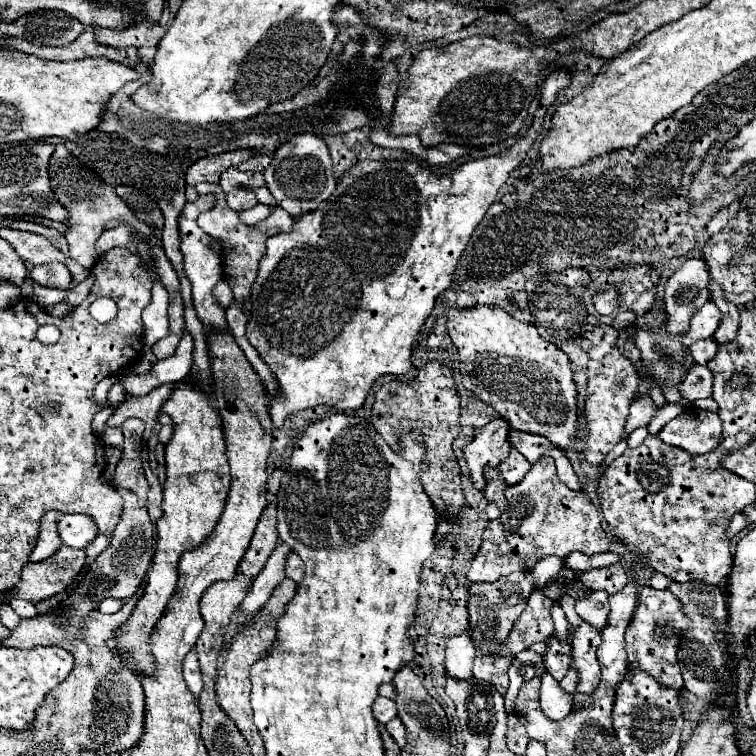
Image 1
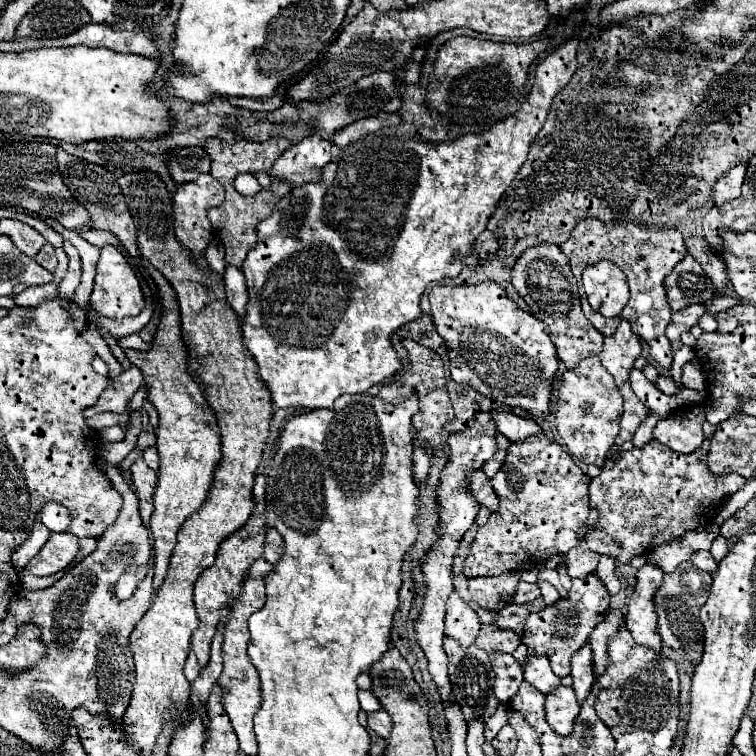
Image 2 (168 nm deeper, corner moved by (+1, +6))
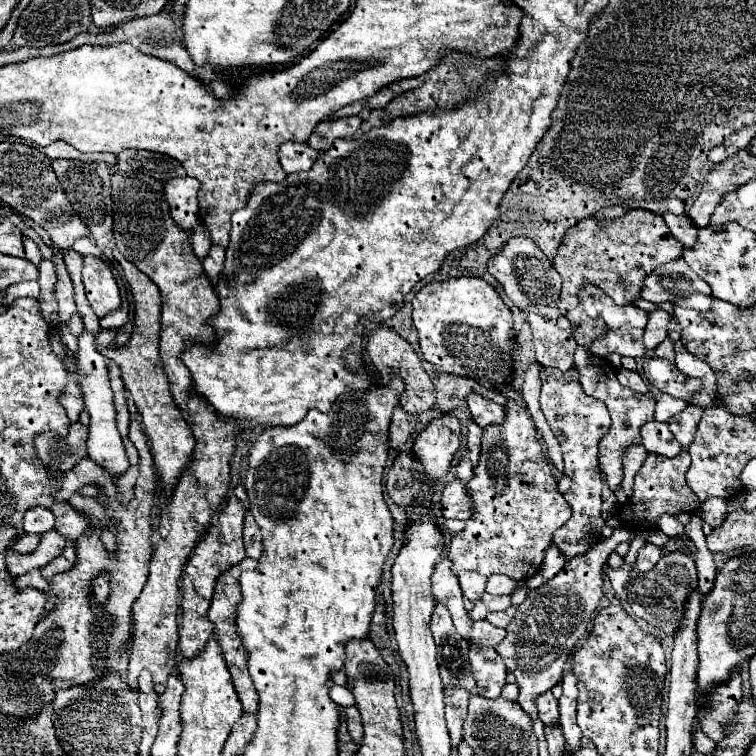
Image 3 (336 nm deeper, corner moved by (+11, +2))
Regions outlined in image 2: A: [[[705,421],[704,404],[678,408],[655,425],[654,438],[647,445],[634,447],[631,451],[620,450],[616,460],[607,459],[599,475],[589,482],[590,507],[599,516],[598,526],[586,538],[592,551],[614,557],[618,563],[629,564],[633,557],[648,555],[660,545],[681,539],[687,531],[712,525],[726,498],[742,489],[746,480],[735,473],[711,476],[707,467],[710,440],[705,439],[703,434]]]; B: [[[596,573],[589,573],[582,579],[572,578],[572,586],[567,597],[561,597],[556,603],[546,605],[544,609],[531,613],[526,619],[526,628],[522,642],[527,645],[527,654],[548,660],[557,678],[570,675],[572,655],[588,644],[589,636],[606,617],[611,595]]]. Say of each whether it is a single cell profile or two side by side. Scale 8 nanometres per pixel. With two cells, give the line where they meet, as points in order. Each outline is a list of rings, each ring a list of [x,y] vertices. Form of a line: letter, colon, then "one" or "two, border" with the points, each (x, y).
A: two, border (653, 438), (681, 453), (692, 452), (705, 439)
B: one

